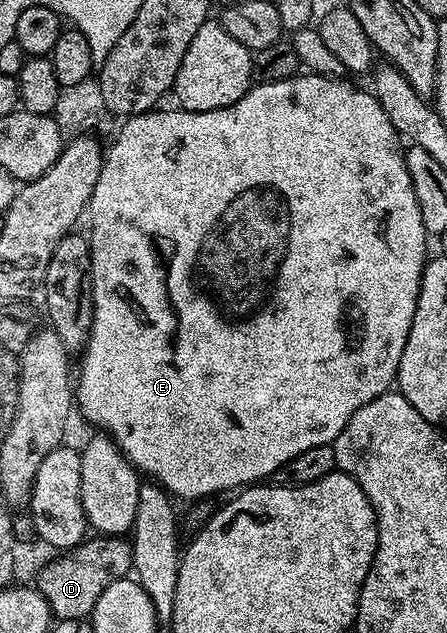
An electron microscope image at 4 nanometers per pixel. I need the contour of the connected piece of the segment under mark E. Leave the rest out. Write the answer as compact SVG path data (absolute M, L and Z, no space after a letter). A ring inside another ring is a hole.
M299 74L299 75L297 75L297 76L293 76L293 77L292 77L292 78L288 78L288 79L287 79L287 80L281 80L281 81L280 81L280 82L268 82L268 83L267 83L267 84L254 84L254 85L253 85L253 86L252 86L252 87L250 87L250 88L249 88L249 90L247 90L247 92L246 92L246 93L245 93L245 94L244 94L244 98L240 98L240 99L239 99L239 100L237 100L237 101L236 101L236 103L235 103L235 104L233 104L233 105L232 105L232 106L228 106L228 107L227 107L227 108L221 108L221 109L220 109L220 110L208 110L208 111L207 111L207 112L187 112L187 111L185 111L185 110L151 110L151 111L148 111L148 112L144 112L144 113L140 113L140 114L138 114L138 115L135 115L135 116L131 116L131 117L129 117L129 119L127 119L127 120L126 120L126 121L125 121L125 123L123 123L123 124L126 124L126 125L124 125L124 126L123 126L123 128L122 128L122 129L120 129L120 130L119 130L119 132L118 132L118 137L116 137L116 138L115 138L115 140L114 140L114 145L112 145L112 146L111 146L111 148L110 148L110 145L109 145L109 147L107 147L107 148L106 148L106 149L105 149L105 152L104 152L104 155L103 155L103 157L102 157L102 169L101 169L101 170L100 170L100 178L96 178L96 186L95 186L95 187L94 187L94 189L93 189L93 190L92 190L92 198L91 198L91 199L90 199L90 203L89 203L89 205L88 205L88 220L89 220L89 216L90 216L90 232L89 232L89 231L88 231L88 239L89 239L89 242L90 242L90 281L91 281L91 282L92 282L92 306L93 306L93 307L94 307L94 309L93 309L93 310L92 310L92 326L91 326L91 327L90 327L90 331L89 331L89 333L88 333L88 335L87 335L87 338L86 338L86 347L85 347L85 349L84 349L84 351L83 351L83 352L82 352L82 353L81 353L81 356L80 356L80 359L82 359L82 369L80 369L80 370L79 370L79 372L78 372L78 369L77 369L77 372L76 372L76 404L77 404L77 407L79 407L79 406L80 406L80 407L82 407L82 412L83 412L83 414L84 414L84 415L86 415L86 416L87 416L87 418L88 418L88 419L90 419L90 420L91 420L91 422L92 422L92 423L94 423L94 424L95 424L95 426L96 426L96 427L98 427L98 428L95 428L95 429L98 429L98 430L105 430L105 431L106 431L106 432L107 432L107 433L108 433L108 435L109 435L109 437L110 437L110 439L111 439L111 440L113 440L113 441L114 441L114 443L115 443L115 445L116 445L116 447L117 447L117 449L118 449L118 451L119 451L119 452L121 452L121 453L122 453L122 455L123 455L123 456L126 456L126 457L127 457L127 458L128 458L128 459L130 459L130 463L131 463L131 464L133 464L133 465L134 465L134 467L135 467L135 468L137 468L137 469L138 469L138 471L139 471L139 473L142 473L142 474L145 474L145 475L146 475L146 472L147 472L147 474L148 474L148 475L150 475L150 476L147 476L147 477L149 477L149 479L150 479L150 480L151 480L151 481L153 481L153 483L155 483L155 484L161 484L161 485L162 485L162 487L163 487L163 488L165 488L165 489L166 489L166 491L167 491L167 492L169 492L169 493L170 493L170 495L171 495L171 497L174 497L174 498L177 498L177 499L178 499L178 500L179 500L179 501L181 501L181 500L180 500L180 499L182 499L182 500L202 500L202 499L204 499L204 498L205 498L205 496L214 496L214 495L216 495L216 494L217 494L217 492L230 492L230 491L231 491L231 492L230 492L230 493L233 493L233 492L234 492L234 491L235 491L235 490L241 490L241 489L243 489L243 488L245 488L245 487L247 487L247 486L254 486L254 485L257 485L257 484L258 484L258 483L259 483L259 482L262 482L262 481L265 481L265 480L266 480L266 479L267 479L267 478L270 478L270 477L273 477L273 476L274 476L274 475L275 475L275 474L276 474L276 473L277 473L277 472L278 472L278 471L280 471L280 470L281 470L281 469L282 469L282 468L283 468L283 467L284 467L284 466L285 466L285 465L286 465L286 463L288 463L288 461L290 461L290 460L291 460L291 459L292 459L292 458L296 458L296 457L297 457L297 456L299 456L299 455L300 455L300 454L304 454L304 450L312 450L312 449L313 449L313 448L315 448L315 447L316 447L316 446L320 446L320 445L321 445L321 444L333 444L333 442L334 442L334 440L335 440L335 439L336 439L336 437L338 437L338 435L339 435L339 434L340 434L340 430L344 430L344 426L348 426L348 418L352 418L352 414L356 414L356 410L360 410L360 406L364 406L364 405L365 405L365 404L367 404L367 403L368 403L368 402L372 402L372 398L376 398L376 397L377 397L377 396L379 396L379 395L380 395L380 394L384 394L384 393L385 393L385 392L388 392L388 391L391 391L391 388L392 388L392 385L393 385L393 384L394 384L394 383L395 383L395 380L396 380L396 377L397 377L397 375L398 375L398 367L399 367L399 366L400 366L400 358L401 358L401 357L402 357L402 355L403 355L403 354L404 354L404 346L405 346L405 345L406 345L406 343L407 343L407 342L408 342L408 330L412 330L412 318L413 318L413 317L414 317L414 315L415 315L415 314L416 314L416 302L417 302L417 301L418 301L418 295L419 295L419 294L420 294L420 286L421 286L421 285L422 285L422 271L424 271L424 269L425 269L425 268L426 268L426 261L427 261L427 259L428 259L428 253L426 253L426 239L428 239L428 233L427 233L427 230L426 230L426 227L425 227L425 226L424 226L424 222L423 222L423 221L422 221L422 219L421 219L421 218L420 218L420 202L416 202L416 190L412 190L412 178L408 178L408 166L407 166L407 165L406 165L406 154L405 154L405 151L404 151L404 141L403 141L403 139L402 139L402 137L401 137L401 136L399 136L399 135L398 135L398 131L396 131L396 130L395 130L395 129L394 129L394 127L393 127L393 126L392 126L392 122L388 122L388 114L386 114L386 113L385 113L385 112L384 112L384 110L382 110L382 109L381 109L381 106L380 106L380 102L378 102L378 101L377 101L377 98L376 98L376 97L374 97L374 94L373 94L373 91L370 91L370 90L367 90L367 89L366 89L366 88L365 88L365 90L366 90L366 92L365 92L365 90L364 90L364 89L362 89L362 88L357 88L357 86L356 86L356 85L354 85L354 84L349 84L349 82L348 82L348 81L349 81L349 79L346 79L346 78L335 78L335 77L333 77L333 76L315 76L315 75L313 75L313 74Z

